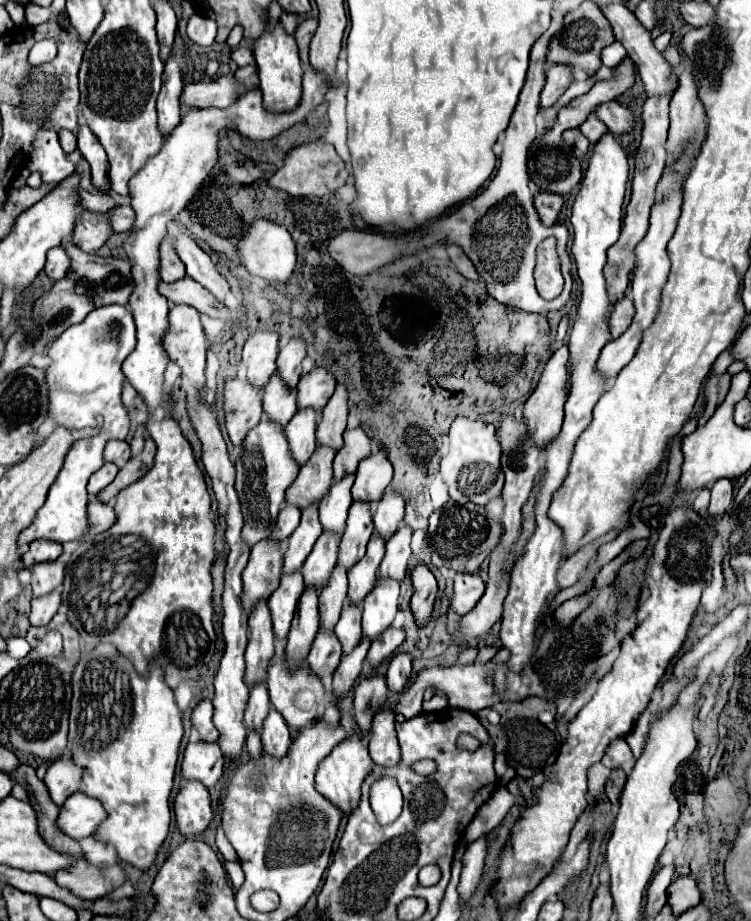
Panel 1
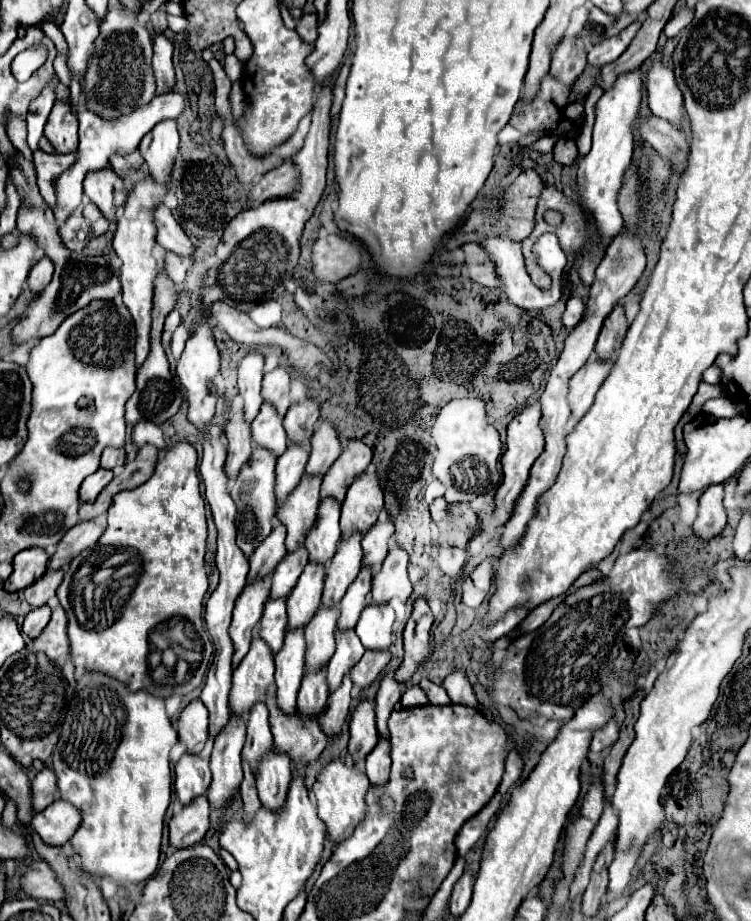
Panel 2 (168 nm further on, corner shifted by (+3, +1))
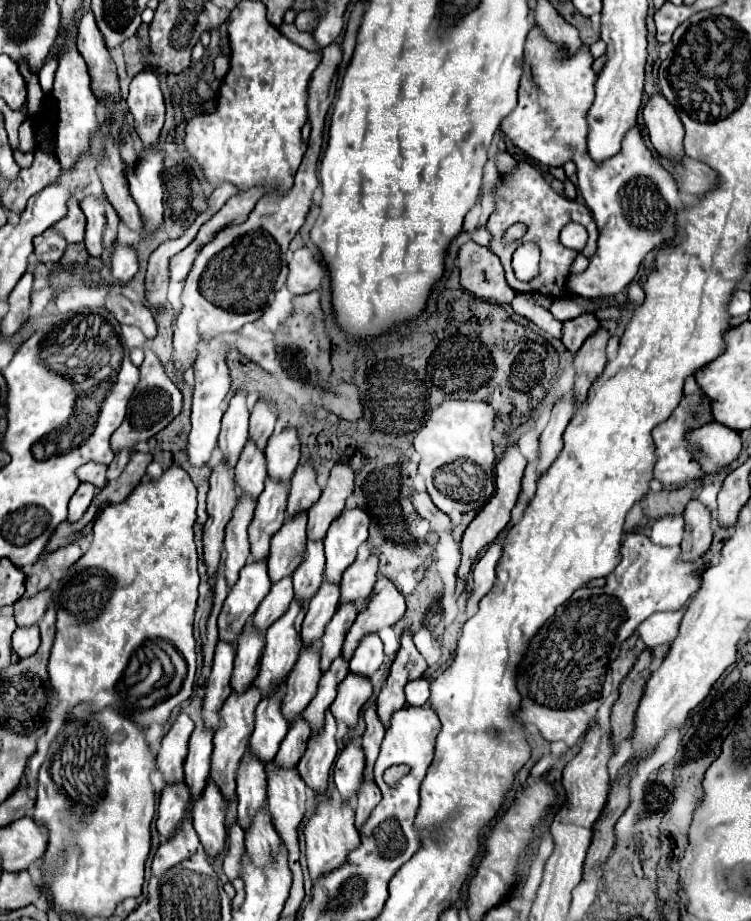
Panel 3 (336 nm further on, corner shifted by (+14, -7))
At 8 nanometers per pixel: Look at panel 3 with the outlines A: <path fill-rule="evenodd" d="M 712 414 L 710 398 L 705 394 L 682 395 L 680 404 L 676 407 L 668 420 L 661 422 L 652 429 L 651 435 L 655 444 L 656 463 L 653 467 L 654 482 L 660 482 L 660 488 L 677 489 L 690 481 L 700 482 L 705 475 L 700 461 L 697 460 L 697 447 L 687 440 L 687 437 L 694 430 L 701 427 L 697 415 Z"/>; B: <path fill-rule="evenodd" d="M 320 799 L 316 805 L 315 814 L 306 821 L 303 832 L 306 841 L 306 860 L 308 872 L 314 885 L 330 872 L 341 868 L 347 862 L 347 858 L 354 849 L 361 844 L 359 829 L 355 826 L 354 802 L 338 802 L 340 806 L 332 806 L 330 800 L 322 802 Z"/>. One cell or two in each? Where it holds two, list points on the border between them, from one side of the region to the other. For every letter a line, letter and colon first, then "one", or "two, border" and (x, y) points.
A: one
B: one

